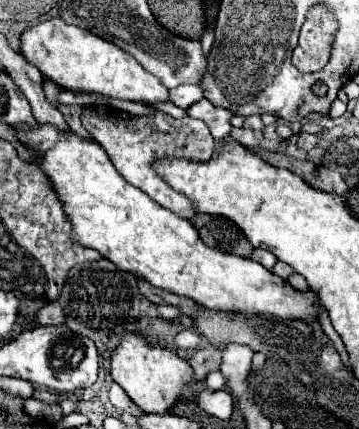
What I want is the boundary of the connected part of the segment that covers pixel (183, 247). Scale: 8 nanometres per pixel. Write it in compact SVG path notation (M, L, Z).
M39 122L27 128L19 126L17 138L27 150L33 150L41 156L39 168L43 168L43 174L51 182L51 188L55 190L55 194L59 194L59 200L63 202L63 210L73 226L71 228L73 242L79 242L81 246L87 246L87 248L95 248L103 258L107 258L121 270L131 272L139 278L145 278L157 288L163 288L177 296L191 298L199 306L205 306L209 310L243 314L243 316L267 314L267 316L275 316L283 320L289 320L289 318L305 320L305 322L317 320L319 298L311 288L307 288L305 292L295 290L289 282L275 276L271 270L263 268L259 262L253 262L251 258L219 252L215 248L205 246L189 220L159 206L145 192L131 186L115 170L107 152L97 142L89 138L79 138L71 130L67 130L67 134L59 134L55 126L39 126Z

